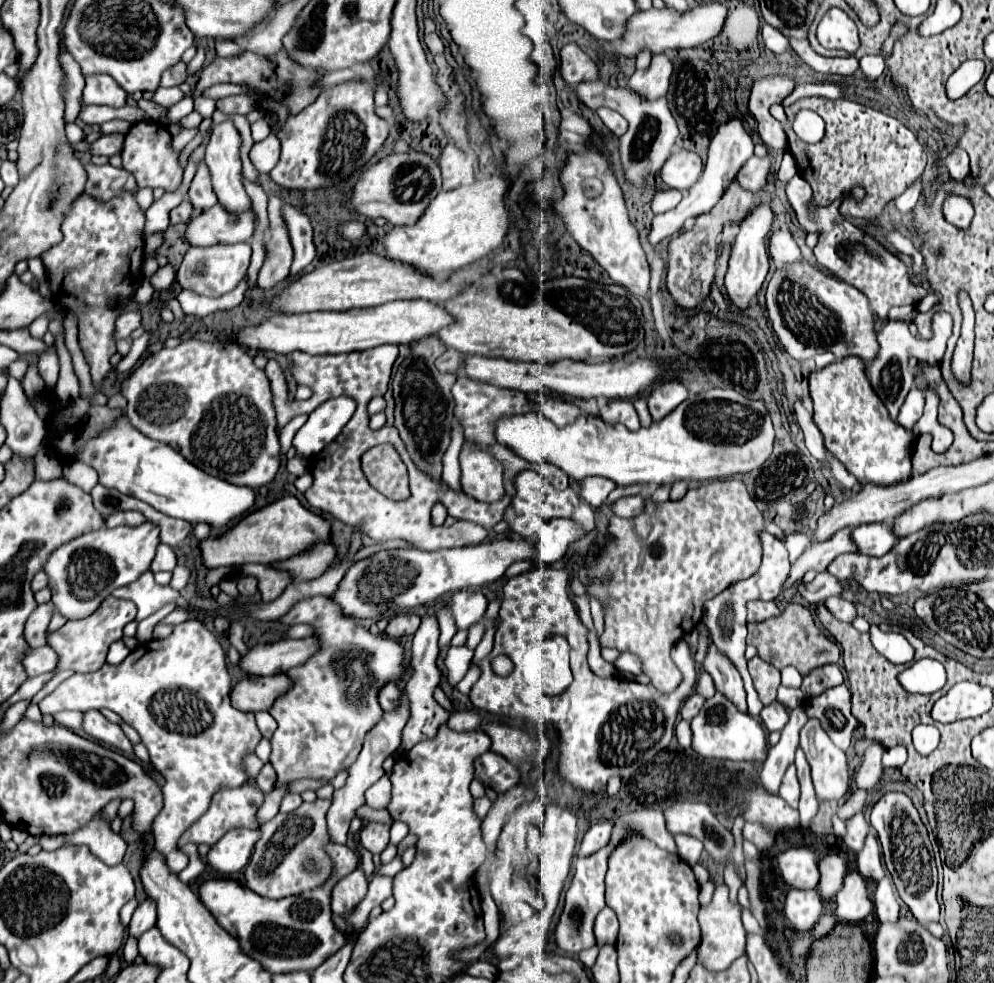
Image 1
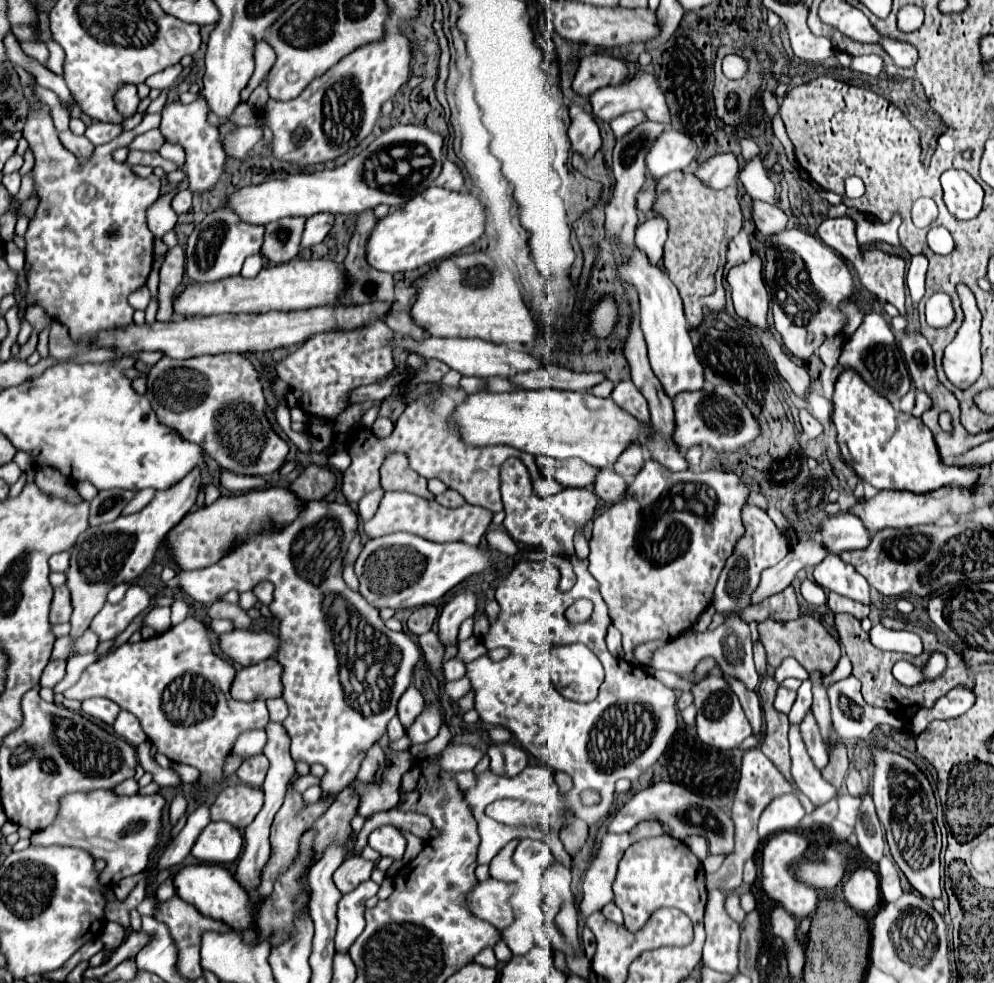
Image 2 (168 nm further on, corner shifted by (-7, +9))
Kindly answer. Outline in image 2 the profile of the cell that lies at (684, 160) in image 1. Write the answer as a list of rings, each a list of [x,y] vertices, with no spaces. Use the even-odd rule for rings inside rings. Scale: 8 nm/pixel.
[[[664,131],[660,141],[652,145],[652,153],[648,153],[648,171],[660,179],[672,171],[684,171],[698,153],[698,145],[686,133]]]

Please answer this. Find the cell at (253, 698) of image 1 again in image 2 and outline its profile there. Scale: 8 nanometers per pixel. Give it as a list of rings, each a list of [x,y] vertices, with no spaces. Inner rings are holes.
[[[274,657],[244,667],[236,673],[230,693],[238,701],[266,701],[282,697],[282,671],[282,665]]]

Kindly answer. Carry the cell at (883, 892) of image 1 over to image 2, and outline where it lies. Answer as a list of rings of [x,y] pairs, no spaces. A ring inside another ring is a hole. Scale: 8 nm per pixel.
[[[882,857],[882,861],[878,863],[878,873],[880,873],[880,891],[882,891],[882,897],[886,903],[890,901],[896,901],[902,897],[902,887],[900,887],[900,869],[898,865],[888,859],[888,857]]]

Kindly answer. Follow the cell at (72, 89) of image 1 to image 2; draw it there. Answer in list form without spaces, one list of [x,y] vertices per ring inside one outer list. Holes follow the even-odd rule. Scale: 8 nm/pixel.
[[[50,41],[50,43],[48,43],[48,49],[50,49],[48,69],[50,69],[52,73],[62,75],[62,73],[64,73],[64,49],[62,49],[56,41]]]

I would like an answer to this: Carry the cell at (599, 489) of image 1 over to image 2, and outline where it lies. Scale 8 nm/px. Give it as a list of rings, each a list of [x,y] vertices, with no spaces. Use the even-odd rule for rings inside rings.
[[[536,457],[536,461],[548,479],[564,487],[592,487],[598,475],[598,469],[580,459],[552,461],[550,457]]]

